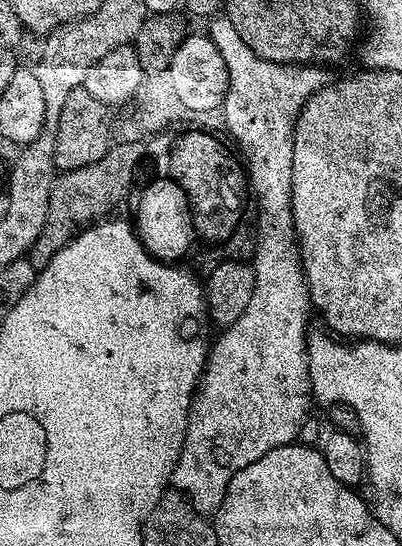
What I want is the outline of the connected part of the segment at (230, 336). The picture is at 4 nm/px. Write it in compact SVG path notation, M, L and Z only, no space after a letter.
M214 17L209 20L209 23L208 34L210 40L216 45L216 49L220 49L220 57L224 57L224 65L228 69L228 89L222 101L220 116L222 115L223 121L226 122L231 137L242 146L243 151L246 153L246 155L244 154L244 161L248 166L248 187L253 198L254 195L258 198L258 248L254 251L254 259L252 258L254 288L252 289L252 297L248 300L248 309L244 309L244 313L240 313L240 317L235 323L231 323L229 327L221 332L222 336L219 339L217 336L213 340L210 354L206 356L206 368L202 370L202 379L198 383L198 389L194 393L194 401L190 405L190 420L186 423L186 436L182 442L182 452L178 458L178 464L174 467L172 476L173 486L190 500L190 503L200 515L207 517L213 516L214 512L220 509L220 501L224 501L228 481L232 481L232 477L237 471L252 465L252 461L264 457L264 453L268 453L272 449L286 447L289 443L295 442L298 439L302 423L308 418L309 411L306 410L310 407L312 396L310 394L310 370L308 369L308 357L306 356L308 350L306 346L308 328L306 326L310 323L310 315L312 316L312 304L310 302L310 290L302 272L302 261L298 253L298 240L294 238L294 222L292 221L292 137L302 106L324 85L324 78L322 79L323 68L321 66L264 61L260 57L256 57L256 53L252 53L252 49L248 49L248 45L244 45L244 41L240 41L240 33L236 33L232 21L228 21L224 17Z

